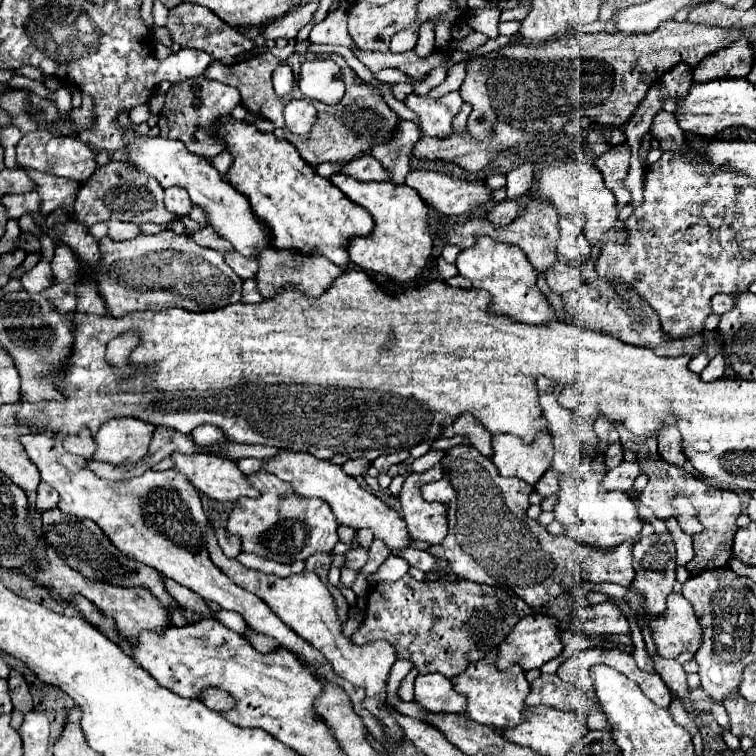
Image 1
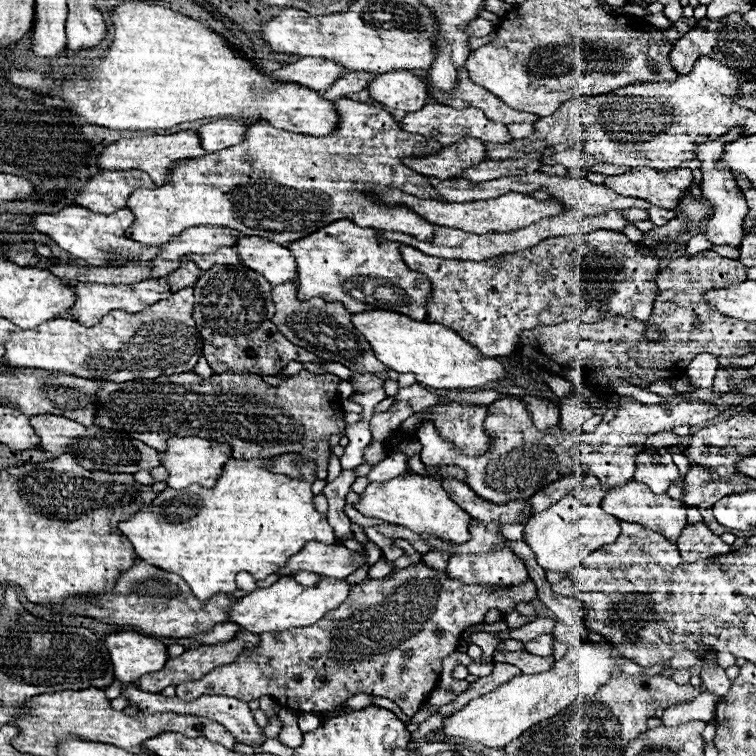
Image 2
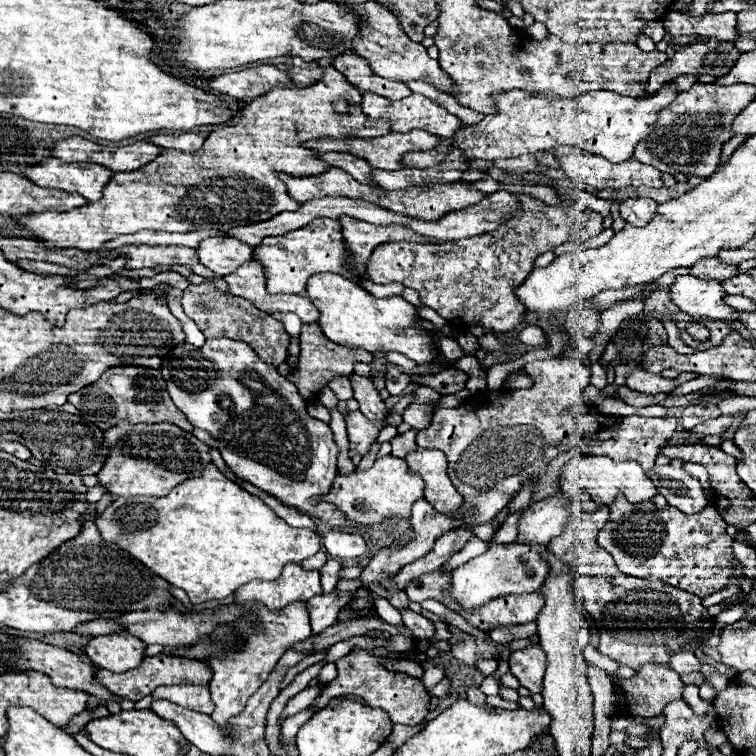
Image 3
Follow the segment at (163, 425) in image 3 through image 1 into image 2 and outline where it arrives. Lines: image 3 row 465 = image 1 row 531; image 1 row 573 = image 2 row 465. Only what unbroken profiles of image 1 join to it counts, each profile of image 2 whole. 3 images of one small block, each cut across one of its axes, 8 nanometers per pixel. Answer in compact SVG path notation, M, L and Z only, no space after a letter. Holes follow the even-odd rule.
M172 436L166 440L166 450L160 454L160 464L168 470L168 480L166 484L174 490L188 488L192 484L200 484L204 488L212 488L222 472L222 466L232 458L232 452L228 444L220 444L214 440L204 440L204 438L178 438Z

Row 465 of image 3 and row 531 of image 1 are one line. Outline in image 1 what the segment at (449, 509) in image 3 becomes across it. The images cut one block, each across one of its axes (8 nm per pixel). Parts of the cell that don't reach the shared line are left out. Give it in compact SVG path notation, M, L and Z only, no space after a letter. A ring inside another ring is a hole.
M436 464L432 470L424 474L410 472L404 480L400 492L402 514L408 524L410 538L424 540L428 544L440 544L446 536L446 506L444 504L428 504L420 492L420 487L428 482L442 478L442 466Z

